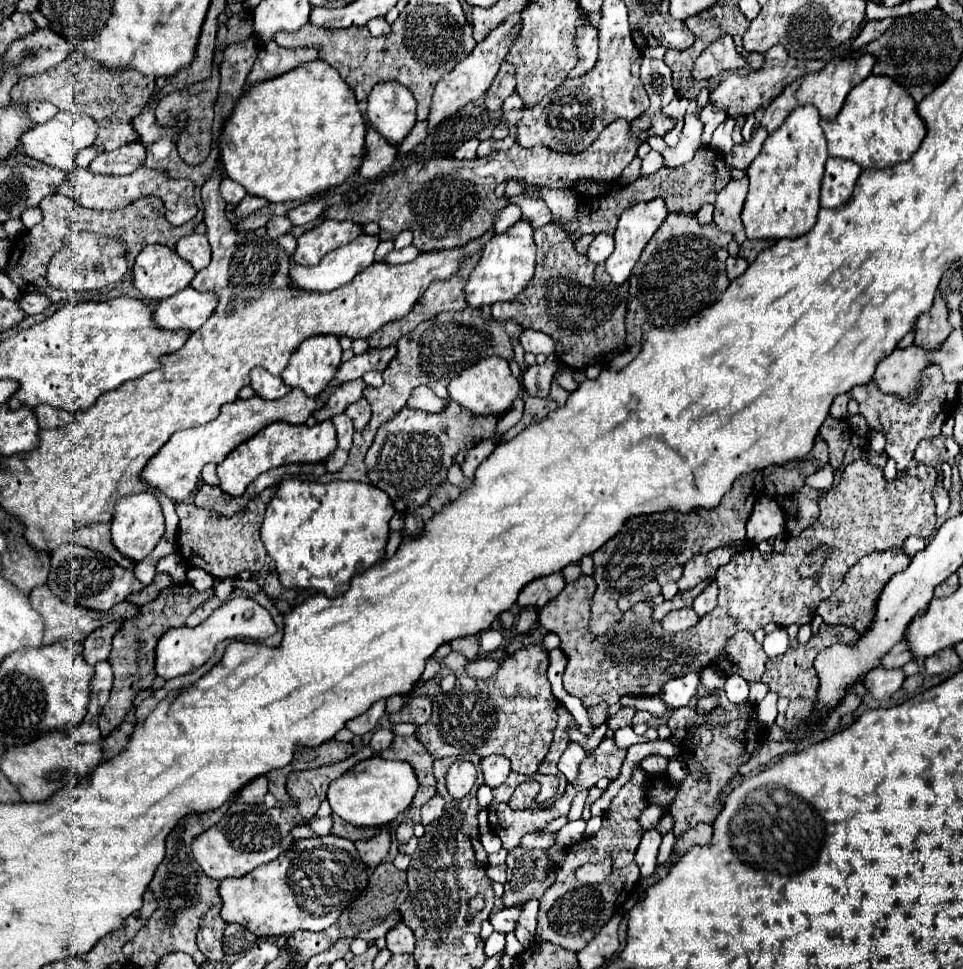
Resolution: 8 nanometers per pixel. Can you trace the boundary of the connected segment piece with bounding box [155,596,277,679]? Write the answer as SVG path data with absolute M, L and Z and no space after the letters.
M245 596L233 597L231 601L223 603L219 609L211 613L207 621L197 625L195 629L189 627L177 627L173 631L165 631L165 635L157 643L155 651L155 673L163 679L173 679L191 673L193 669L201 667L215 651L215 645L219 641L237 637L251 637L257 641L263 641L275 633L275 623L271 615L255 601Z

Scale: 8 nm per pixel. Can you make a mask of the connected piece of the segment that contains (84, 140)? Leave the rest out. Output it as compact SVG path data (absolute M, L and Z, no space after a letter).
M57 113L53 119L49 119L47 123L43 125L35 125L33 129L29 131L23 131L21 133L21 147L25 151L25 155L41 161L41 163L47 163L51 167L57 167L57 169L63 169L63 171L71 171L75 169L75 155L93 145L97 137L97 123L87 117L87 115L81 115L81 113Z

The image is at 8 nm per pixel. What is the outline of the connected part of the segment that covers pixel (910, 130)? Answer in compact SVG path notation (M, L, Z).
M869 75L863 83L853 87L839 115L833 121L821 119L821 127L829 143L829 157L851 159L863 169L887 169L909 161L927 133L925 123L917 115L913 97L893 79L879 75Z

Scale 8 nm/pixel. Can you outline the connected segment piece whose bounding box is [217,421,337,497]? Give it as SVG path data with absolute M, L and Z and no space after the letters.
M277 421L273 425L267 425L257 435L253 435L247 443L241 443L235 447L223 463L217 465L219 475L219 487L227 495L243 495L247 485L253 483L261 473L285 465L285 463L321 463L325 461L333 451L337 449L337 435L331 421L315 423L313 427L307 425L289 425L285 421Z

